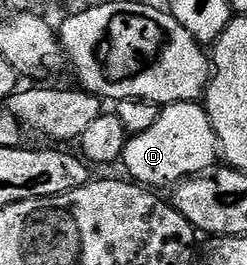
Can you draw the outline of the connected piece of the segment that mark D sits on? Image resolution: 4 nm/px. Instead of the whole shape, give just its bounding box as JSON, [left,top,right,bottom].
[120,102,219,188]

